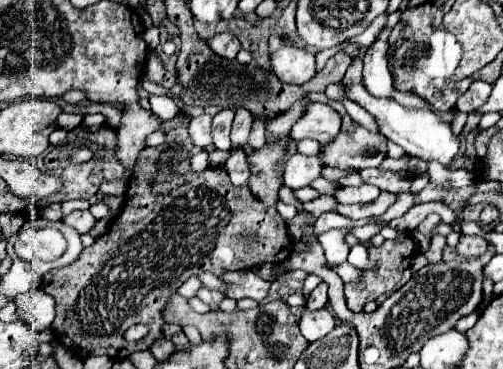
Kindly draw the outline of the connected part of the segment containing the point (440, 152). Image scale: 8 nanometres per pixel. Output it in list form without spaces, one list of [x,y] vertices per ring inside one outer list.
[[[362,82],[358,84],[346,84],[346,96],[354,102],[358,102],[362,108],[366,108],[378,122],[382,134],[396,142],[398,146],[404,148],[406,154],[410,156],[418,156],[426,162],[438,160],[444,166],[458,154],[458,138],[450,132],[450,124],[440,120],[438,116],[434,116],[432,112],[426,110],[406,110],[402,108],[398,102],[388,100],[388,98],[374,98],[366,92],[366,88],[362,86]]]

